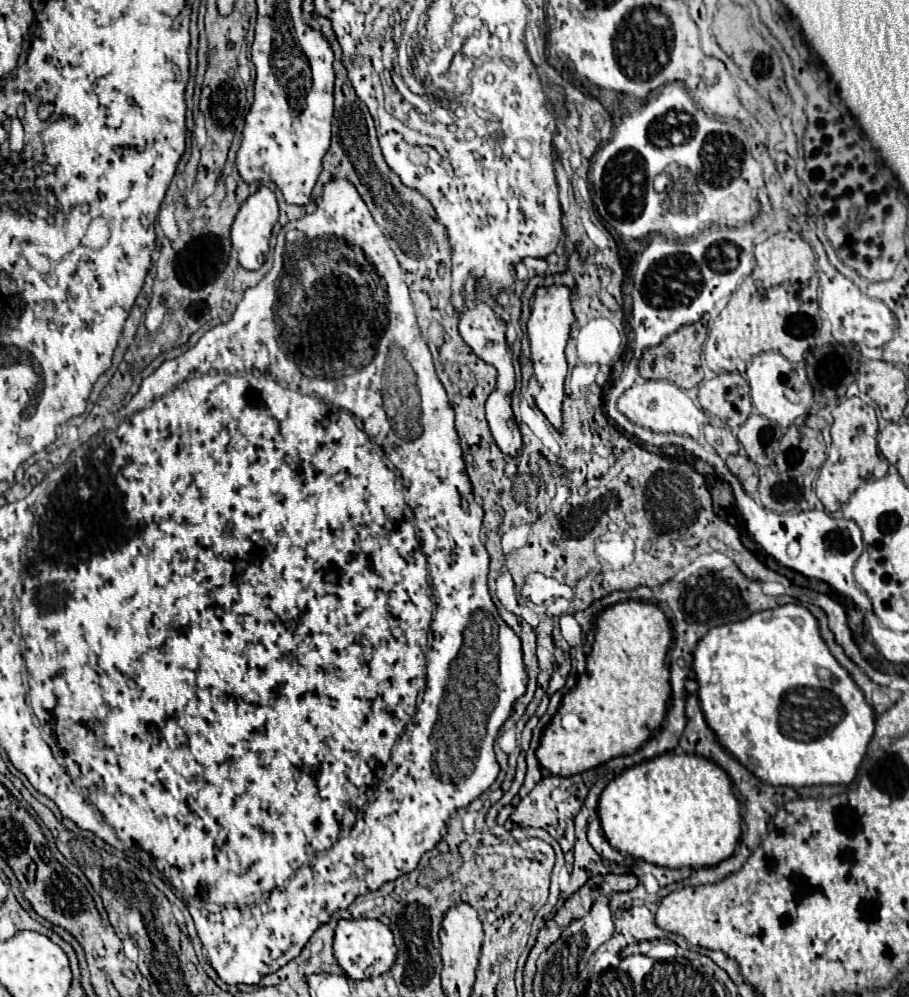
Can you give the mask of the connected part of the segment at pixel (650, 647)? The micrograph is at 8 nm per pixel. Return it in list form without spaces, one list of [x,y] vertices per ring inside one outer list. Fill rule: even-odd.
[[[624,601],[610,605],[596,615],[594,635],[596,639],[586,655],[588,673],[582,673],[576,685],[564,695],[560,709],[554,717],[554,725],[560,723],[562,731],[544,731],[540,747],[536,749],[540,765],[552,775],[572,777],[576,773],[584,773],[592,767],[598,767],[614,757],[634,753],[652,737],[652,729],[658,729],[666,717],[670,697],[670,673],[666,665],[666,653],[672,643],[672,631],[662,609],[640,601]],[[568,717],[574,719],[572,727],[568,723],[564,725],[564,719]]]

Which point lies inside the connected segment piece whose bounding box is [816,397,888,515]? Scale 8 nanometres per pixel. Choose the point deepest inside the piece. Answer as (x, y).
(853, 459)

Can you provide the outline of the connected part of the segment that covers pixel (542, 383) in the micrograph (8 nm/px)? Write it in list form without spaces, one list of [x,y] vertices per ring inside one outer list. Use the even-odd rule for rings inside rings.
[[[550,285],[538,287],[530,301],[530,317],[528,317],[528,341],[530,341],[530,361],[534,367],[534,379],[538,381],[538,395],[534,397],[536,407],[546,415],[546,419],[554,425],[556,431],[562,431],[562,401],[564,401],[564,379],[568,373],[568,361],[564,349],[570,339],[572,323],[576,321],[572,309],[572,293],[574,287],[568,285]]]

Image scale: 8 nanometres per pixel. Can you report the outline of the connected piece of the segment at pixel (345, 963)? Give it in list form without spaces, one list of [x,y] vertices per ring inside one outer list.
[[[352,919],[340,921],[334,935],[334,957],[344,973],[352,979],[370,979],[384,975],[396,963],[396,945],[392,931],[378,919]]]

